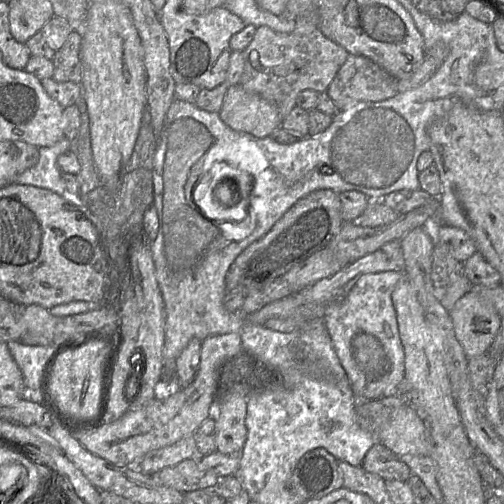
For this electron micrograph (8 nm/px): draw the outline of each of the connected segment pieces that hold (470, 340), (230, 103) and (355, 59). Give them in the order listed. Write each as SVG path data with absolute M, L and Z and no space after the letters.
M473 290L455 303L449 316L468 359L486 353L501 326L501 318L491 303Z
M240 83L228 88L219 115L233 130L257 138L269 137L282 122L275 105L244 89Z
M349 54L327 88L339 110L358 102L379 102L399 94L397 79L367 57Z

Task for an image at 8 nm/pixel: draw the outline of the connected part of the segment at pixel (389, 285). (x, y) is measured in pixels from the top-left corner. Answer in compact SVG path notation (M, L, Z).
M384 271L365 274L354 284L354 286L350 289L348 294L342 300L329 303L326 306L325 314L323 316L326 328L331 337L339 361L348 377L350 387L358 401L378 400L381 398L396 396L399 393L399 385L405 378L405 354L399 335L396 312L391 298L391 294L396 284L404 277L408 278L408 276L405 275L405 273L397 271Z

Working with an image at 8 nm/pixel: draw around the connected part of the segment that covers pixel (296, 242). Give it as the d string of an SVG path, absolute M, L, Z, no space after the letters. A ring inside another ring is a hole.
M320 189L300 198L260 239L234 260L226 274L227 290L262 291L267 304L292 294L283 275L295 265L328 246L346 222L342 218L339 193Z

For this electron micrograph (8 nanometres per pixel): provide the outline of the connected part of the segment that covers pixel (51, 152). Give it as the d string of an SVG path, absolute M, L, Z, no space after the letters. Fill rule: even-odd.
M61 139L50 147L39 148L39 160L35 166L23 172L14 182L51 190L59 195L65 193L62 171L57 165L58 156L70 148L70 140Z

